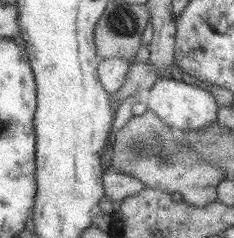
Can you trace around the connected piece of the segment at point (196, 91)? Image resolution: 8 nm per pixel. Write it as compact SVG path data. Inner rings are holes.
M180 78L155 79L148 90L146 106L149 107L161 122L178 134L183 131L199 130L216 120L218 104L213 95L202 88L181 81Z

